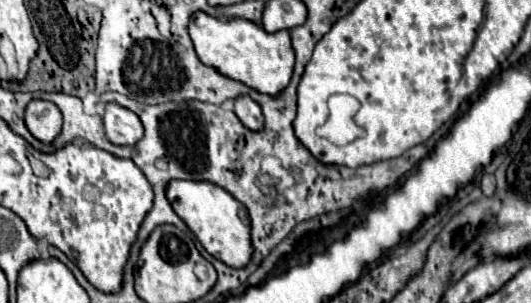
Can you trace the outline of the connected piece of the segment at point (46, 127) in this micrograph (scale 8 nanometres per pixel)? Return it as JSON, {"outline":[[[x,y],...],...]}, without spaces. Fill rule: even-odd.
{"outline":[[[33,100],[25,110],[25,124],[29,132],[43,144],[51,144],[61,134],[61,112],[55,104]]]}

